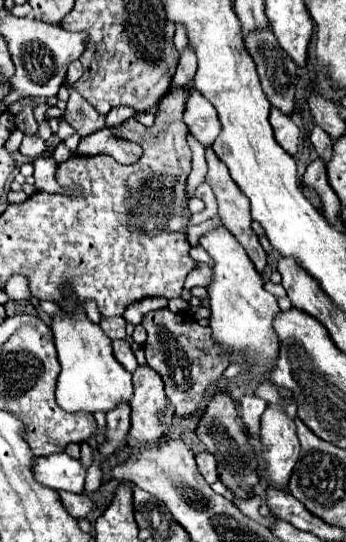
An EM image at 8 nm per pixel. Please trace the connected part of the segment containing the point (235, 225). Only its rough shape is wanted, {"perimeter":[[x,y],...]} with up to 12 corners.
{"perimeter":[[207,148],[207,184],[219,216],[263,274],[267,254],[251,228],[249,200]]}

